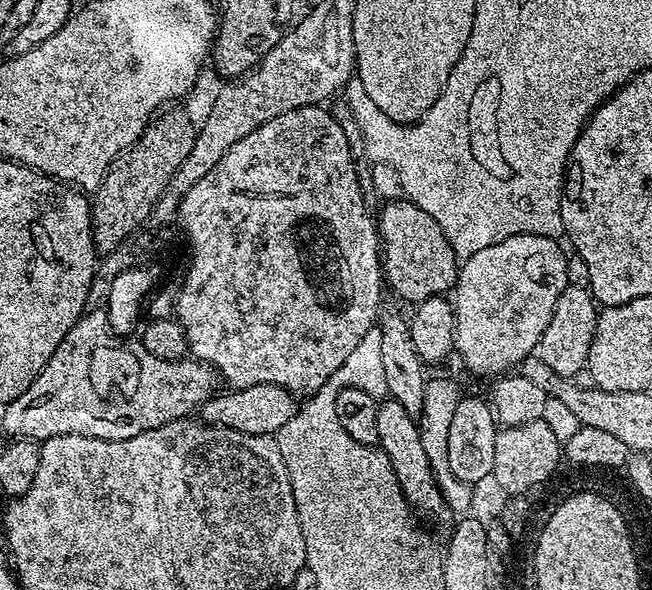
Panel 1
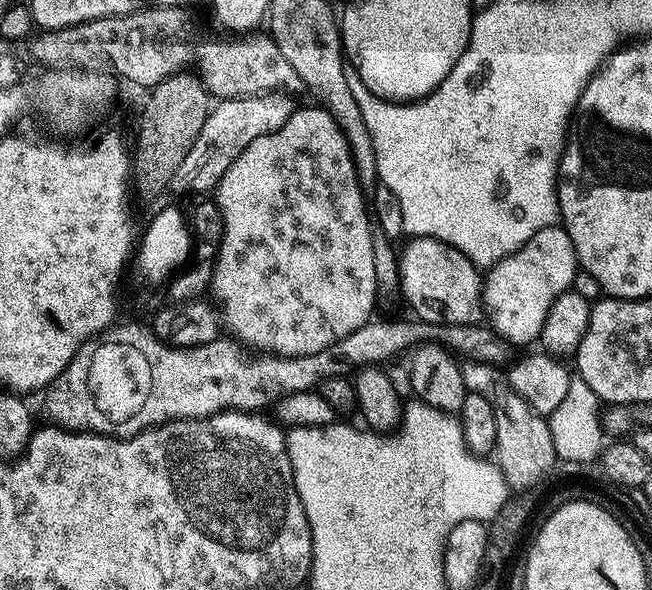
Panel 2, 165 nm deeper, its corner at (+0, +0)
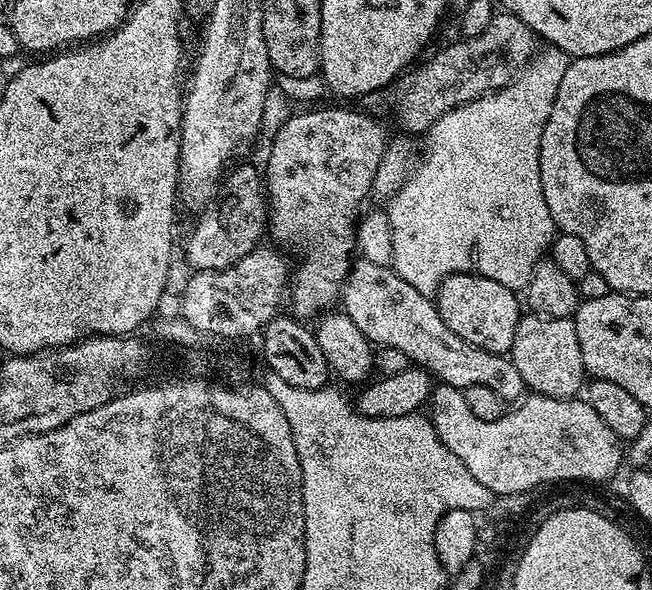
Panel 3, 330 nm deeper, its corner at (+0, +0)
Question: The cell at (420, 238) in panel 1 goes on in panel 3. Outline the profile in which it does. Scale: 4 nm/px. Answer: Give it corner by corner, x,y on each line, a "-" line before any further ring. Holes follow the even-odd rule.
451,272
434,293
434,303
442,322
470,346
501,354
511,353
516,327
522,315
522,300
513,289
494,282
494,278
477,276
470,272

